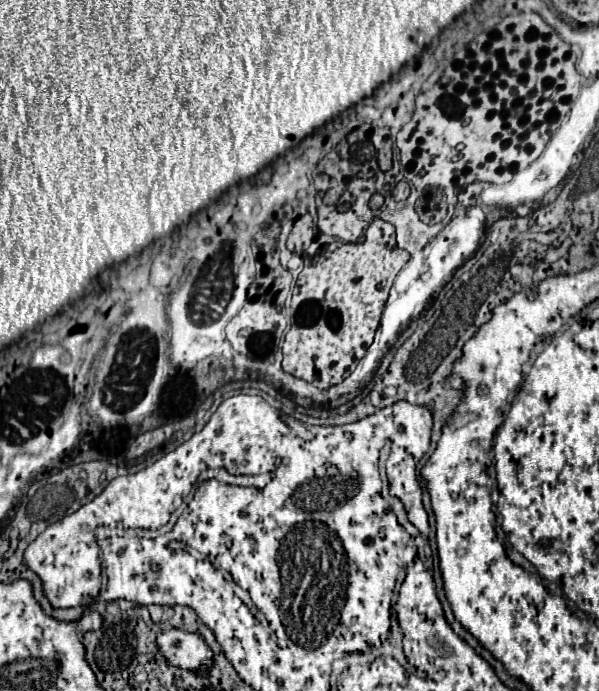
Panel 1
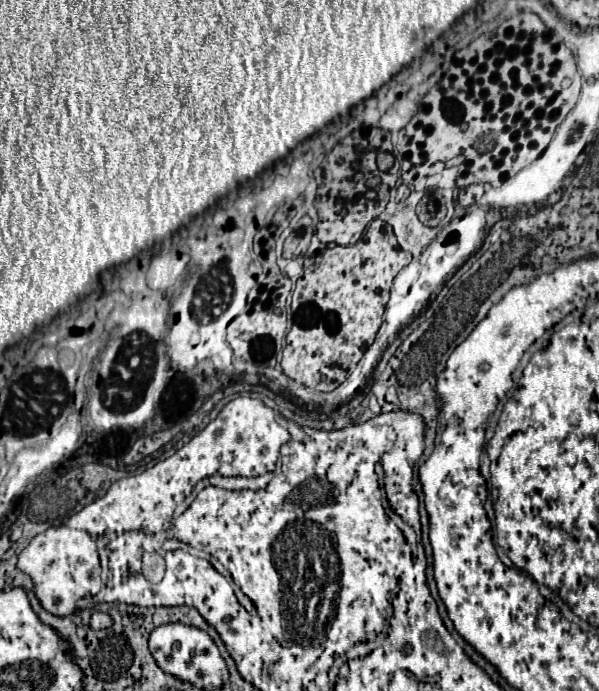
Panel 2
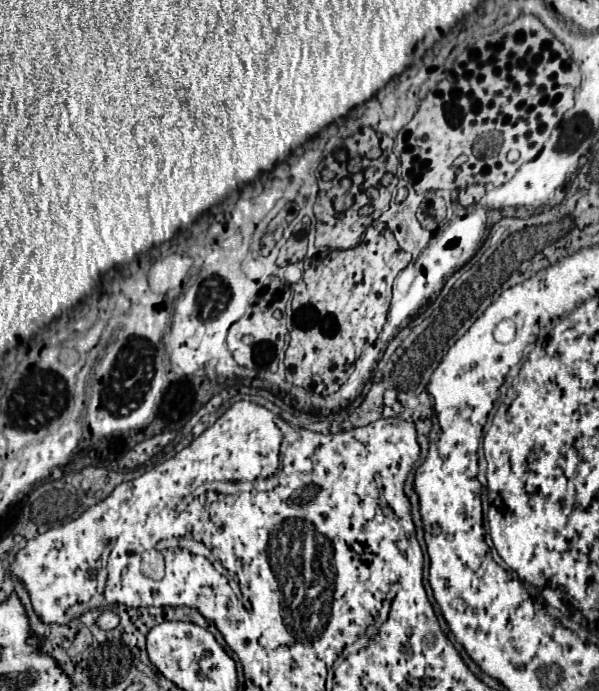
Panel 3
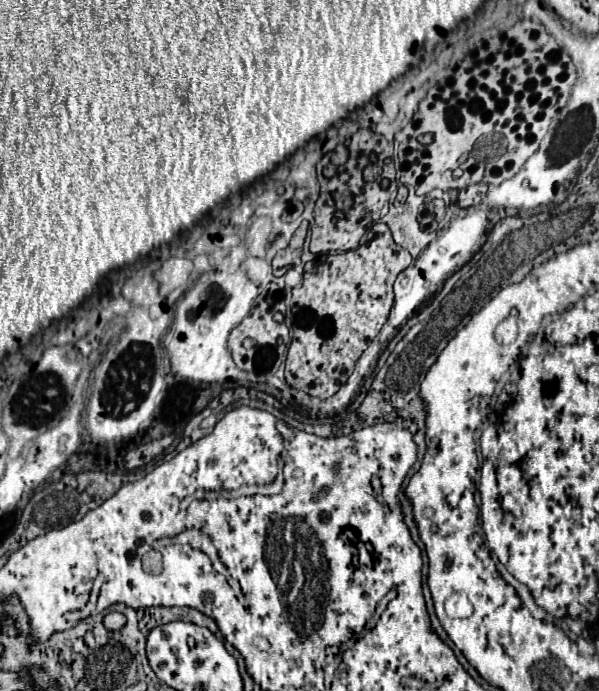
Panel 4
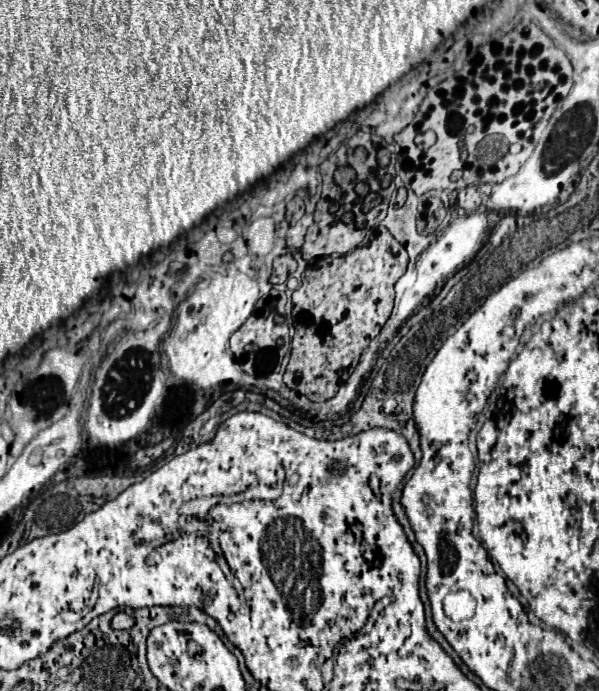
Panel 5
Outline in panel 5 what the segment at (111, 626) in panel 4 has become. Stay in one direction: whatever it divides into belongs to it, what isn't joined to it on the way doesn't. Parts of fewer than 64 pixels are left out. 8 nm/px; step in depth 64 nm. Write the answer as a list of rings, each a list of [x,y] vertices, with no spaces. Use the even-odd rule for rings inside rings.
[[[118,612],[118,614],[112,616],[110,626],[112,626],[114,630],[128,630],[128,628],[132,626],[132,616],[128,616],[126,612]]]

